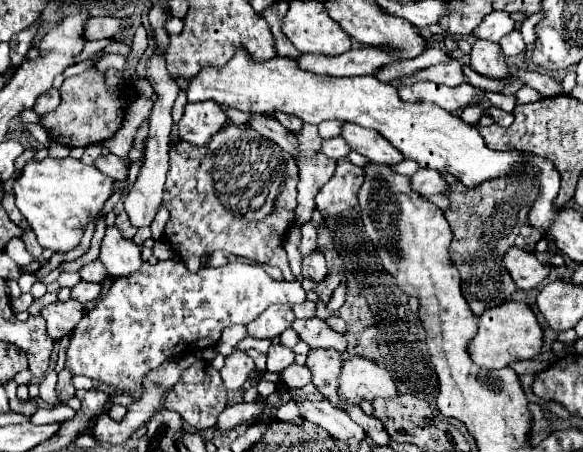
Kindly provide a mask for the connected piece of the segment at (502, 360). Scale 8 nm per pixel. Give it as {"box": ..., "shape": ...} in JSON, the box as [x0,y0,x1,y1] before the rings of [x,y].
{"box":[468,301,542,369],"shape":[[[506,301],[480,315],[478,333],[468,343],[470,359],[486,369],[502,369],[522,359],[532,359],[542,353],[542,329],[536,315],[526,303]]]}

